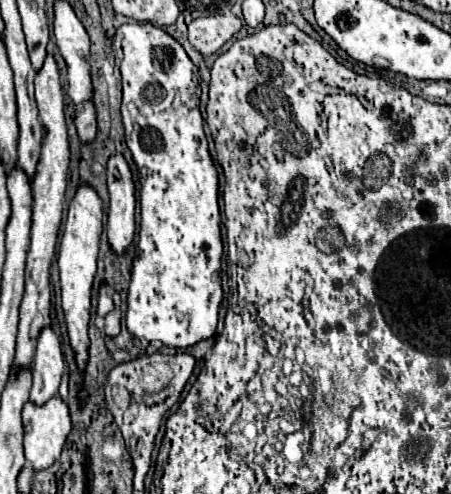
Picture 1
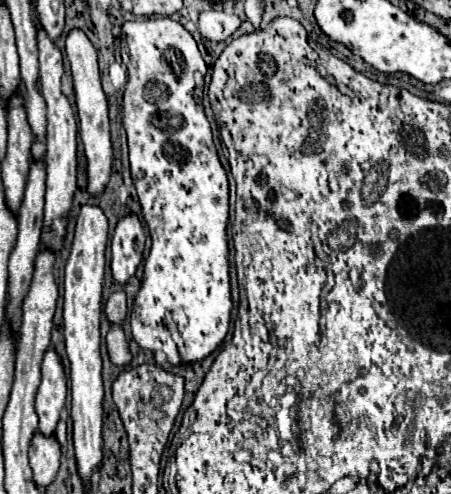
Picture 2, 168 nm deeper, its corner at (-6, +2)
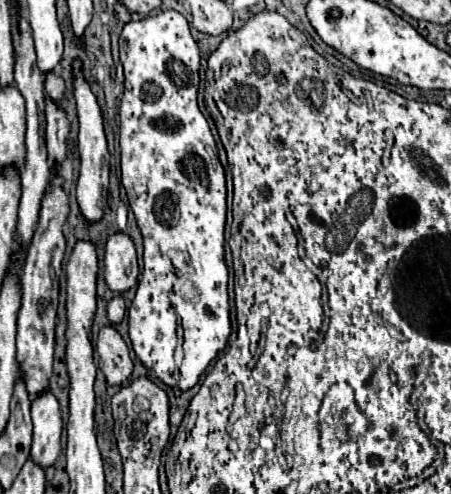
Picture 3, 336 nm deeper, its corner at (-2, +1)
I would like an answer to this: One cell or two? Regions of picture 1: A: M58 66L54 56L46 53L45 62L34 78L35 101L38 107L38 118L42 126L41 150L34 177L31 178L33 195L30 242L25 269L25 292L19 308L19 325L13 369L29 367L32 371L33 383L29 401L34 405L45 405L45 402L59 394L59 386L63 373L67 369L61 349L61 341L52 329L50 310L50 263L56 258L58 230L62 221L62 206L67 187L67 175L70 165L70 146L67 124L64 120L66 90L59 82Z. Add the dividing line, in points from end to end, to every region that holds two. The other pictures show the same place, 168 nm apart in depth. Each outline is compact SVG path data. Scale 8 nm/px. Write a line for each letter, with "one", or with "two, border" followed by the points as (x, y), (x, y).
A: two, border (50, 325), (46, 325), (39, 332), (30, 367)

